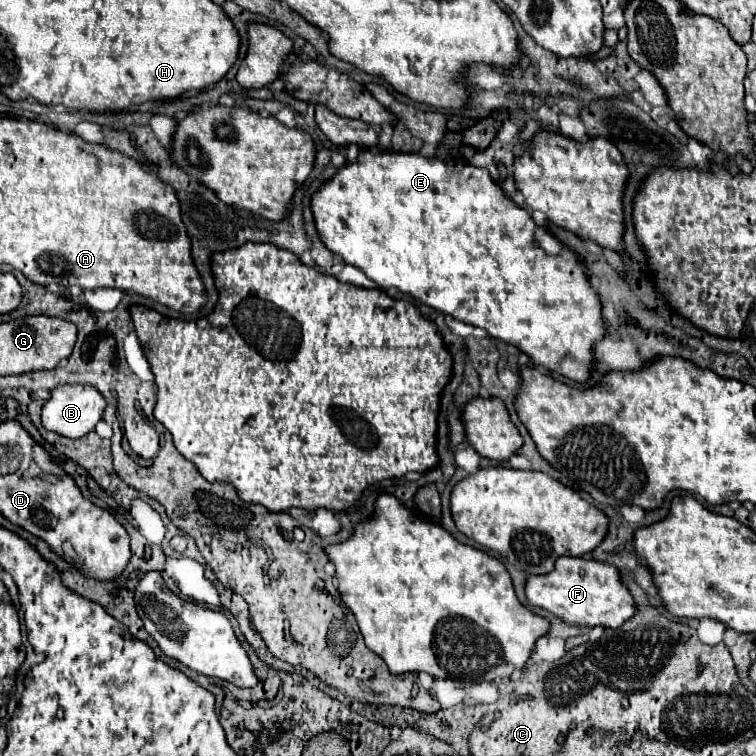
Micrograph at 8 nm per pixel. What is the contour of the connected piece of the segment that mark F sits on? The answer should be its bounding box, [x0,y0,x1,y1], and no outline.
[525,556,637,630]

